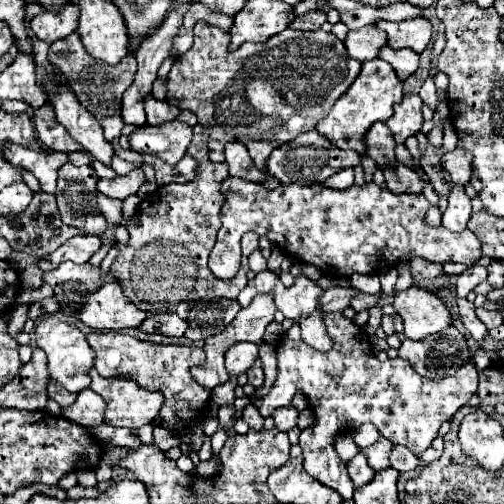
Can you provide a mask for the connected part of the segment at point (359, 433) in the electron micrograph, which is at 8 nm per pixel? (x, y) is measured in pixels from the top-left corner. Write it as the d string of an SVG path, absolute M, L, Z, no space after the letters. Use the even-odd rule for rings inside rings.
M365 423L355 428L354 433L352 429L350 435L361 449L372 445L381 437L377 428L371 423Z

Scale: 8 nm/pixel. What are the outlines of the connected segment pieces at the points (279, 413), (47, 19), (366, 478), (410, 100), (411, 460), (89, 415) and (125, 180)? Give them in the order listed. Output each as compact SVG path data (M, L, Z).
M281 407L273 413L273 419L275 419L275 427L279 431L289 431L297 425L297 417L299 417L299 411L295 407Z
M69 3L65 5L65 9L61 9L61 13L43 11L35 15L29 21L29 27L35 33L35 37L51 45L53 41L63 39L77 29L77 13L79 13L79 7L75 3Z
M357 453L349 463L347 463L347 469L349 469L349 477L353 481L355 487L361 487L365 483L369 483L375 475L375 471L369 467L367 463L367 457L363 453Z
M405 95L399 105L395 105L393 117L387 121L397 143L405 143L407 137L413 137L421 131L423 125L423 101L419 95Z
M397 444L391 451L391 467L397 469L399 473L403 471L415 471L419 467L419 459L405 447L405 445Z
M83 389L77 393L77 399L73 405L63 407L63 417L83 425L83 427L99 427L103 423L105 413L105 401L91 389Z
M137 167L125 175L119 175L111 181L107 179L101 179L97 189L99 193L103 193L105 197L113 197L113 199L125 199L129 195L135 195L137 189L145 183L145 175L143 175L143 169Z

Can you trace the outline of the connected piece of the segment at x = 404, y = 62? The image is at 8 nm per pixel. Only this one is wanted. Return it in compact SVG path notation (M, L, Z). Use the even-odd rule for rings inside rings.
M383 45L383 49L379 51L377 57L387 61L395 69L395 73L401 81L405 81L419 67L419 55L411 49L391 49L389 45Z

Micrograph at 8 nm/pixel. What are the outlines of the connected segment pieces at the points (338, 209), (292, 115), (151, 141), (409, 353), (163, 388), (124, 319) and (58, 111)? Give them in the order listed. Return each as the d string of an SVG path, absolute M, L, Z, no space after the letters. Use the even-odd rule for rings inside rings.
M237 177L225 179L221 191L225 195L221 209L223 227L217 233L217 243L209 257L209 269L219 279L223 279L223 257L235 257L239 263L239 241L247 231L267 237L281 249L287 249L287 255L311 263L331 277L377 273L397 265L401 259L413 257L441 265L465 263L467 267L481 257L481 243L469 229L453 233L445 227L429 227L425 223L429 201L423 195L393 195L375 183L365 183L363 187L351 185L343 191L323 187L321 183L267 191L259 183Z
M195 25L193 47L175 59L167 75L167 103L179 109L189 109L197 115L199 123L209 129L209 159L217 161L223 155L223 147L229 141L239 141L249 149L253 163L265 169L265 161L273 149L291 141L303 131L315 129L317 121L323 119L335 101L351 87L361 71L361 63L351 59L345 45L323 29L317 31L293 31L285 29L263 43L245 43L237 51L229 51L229 33L207 25Z
M177 119L157 127L143 125L129 135L129 145L133 151L155 153L171 165L183 159L189 143L191 143L191 127Z
M451 325L421 341L405 339L399 347L399 357L407 359L427 379L445 379L469 361L469 347L463 333Z
M91 333L87 335L91 349L95 351L95 369L101 377L131 377L139 385L151 391L159 391L165 397L165 405L153 425L161 425L173 435L185 435L193 427L193 419L207 417L211 391L193 381L189 369L205 363L205 351L199 347L185 345L157 345L137 341L123 333Z
M113 281L85 297L75 317L97 331L123 331L141 325L147 313L137 309Z
M61 85L59 93L49 93L49 101L53 103L57 121L67 129L67 133L75 141L79 141L83 149L91 153L97 161L111 165L115 149L113 145L109 145L109 141L105 141L99 121L81 107L77 97Z

